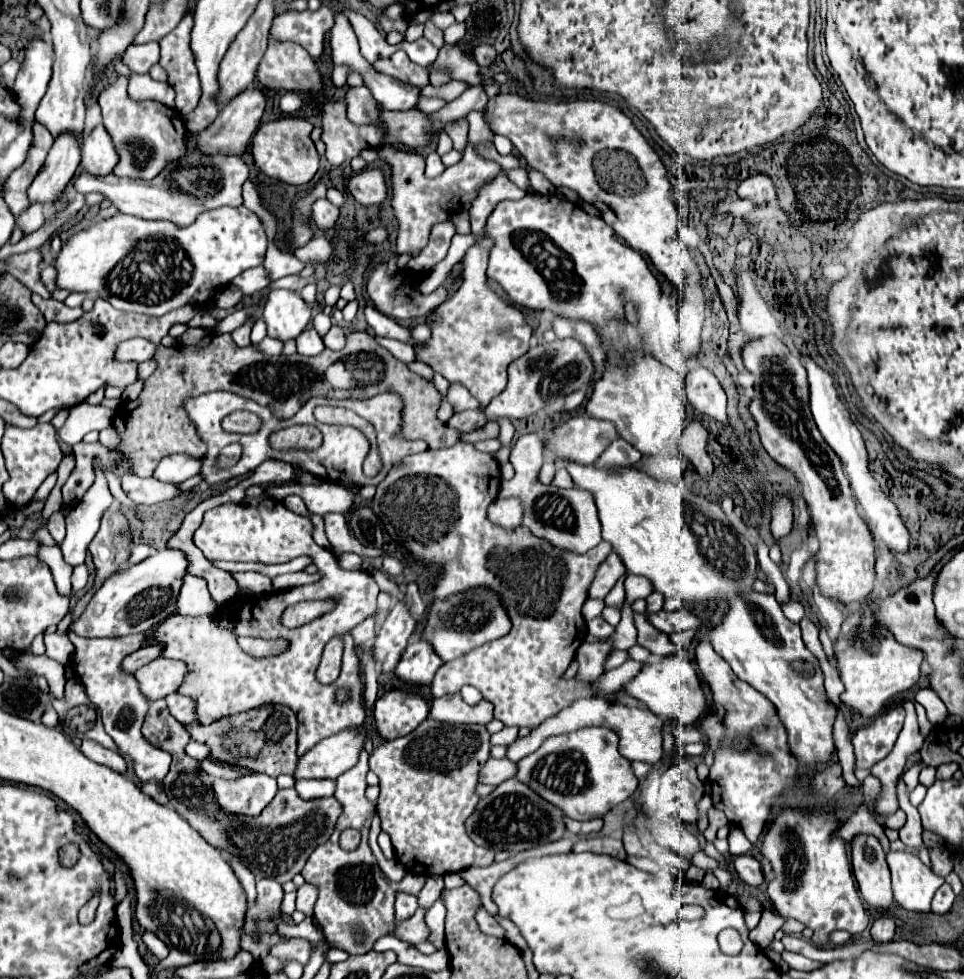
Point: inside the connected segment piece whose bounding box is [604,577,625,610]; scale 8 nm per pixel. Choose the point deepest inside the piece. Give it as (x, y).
(616, 597)

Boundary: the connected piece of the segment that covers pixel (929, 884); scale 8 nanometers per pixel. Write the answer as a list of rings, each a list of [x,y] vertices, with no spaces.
[[[888,853],[888,865],[892,873],[892,891],[894,901],[914,913],[932,913],[932,897],[938,887],[944,883],[942,877],[936,877],[918,857],[908,853]]]

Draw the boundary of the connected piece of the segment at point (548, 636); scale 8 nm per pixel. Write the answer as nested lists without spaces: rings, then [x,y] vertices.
[[[456,443],[448,449],[428,449],[424,453],[410,455],[400,465],[396,465],[388,477],[396,479],[392,537],[424,563],[438,567],[446,563],[446,573],[438,579],[434,595],[438,599],[448,599],[456,593],[472,589],[490,589],[498,595],[512,621],[508,635],[490,641],[460,659],[444,663],[434,675],[432,697],[460,693],[464,685],[472,685],[484,695],[484,701],[490,701],[494,705],[496,719],[500,719],[504,725],[528,729],[536,729],[548,717],[554,717],[560,713],[560,709],[572,705],[572,701],[578,701],[580,697],[600,697],[608,703],[618,703],[618,695],[624,693],[624,689],[616,693],[600,693],[592,681],[564,679],[564,673],[572,663],[576,649],[584,641],[584,621],[580,621],[580,609],[588,599],[588,589],[598,567],[610,553],[614,553],[612,545],[602,541],[588,553],[578,555],[568,549],[554,549],[552,545],[540,541],[540,537],[532,537],[532,533],[528,533],[528,529],[522,525],[516,529],[500,529],[494,525],[488,519],[488,505],[498,497],[500,491],[500,467],[494,453],[482,453],[472,443]]]

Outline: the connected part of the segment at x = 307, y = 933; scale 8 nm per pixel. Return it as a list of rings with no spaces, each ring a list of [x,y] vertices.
[[[307,916],[300,925],[278,923],[278,933],[286,935],[286,937],[302,937],[302,939],[308,939],[310,943],[324,941],[324,935],[322,935],[322,931],[320,931],[320,927],[318,927],[318,923],[313,916]]]

